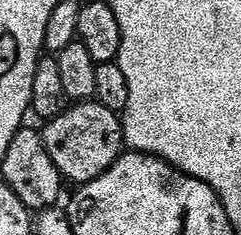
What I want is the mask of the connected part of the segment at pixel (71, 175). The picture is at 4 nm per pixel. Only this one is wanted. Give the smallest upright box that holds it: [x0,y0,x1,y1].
[42,101,126,185]

